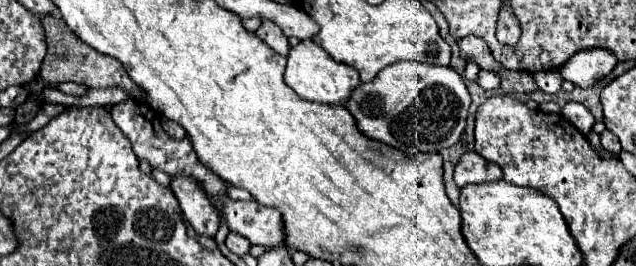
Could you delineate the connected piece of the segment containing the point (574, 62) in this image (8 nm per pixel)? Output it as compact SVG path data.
M583 50L577 52L573 58L565 62L565 66L559 68L559 74L563 80L573 82L581 88L591 88L597 78L607 76L617 64L617 58L609 54L609 50Z

